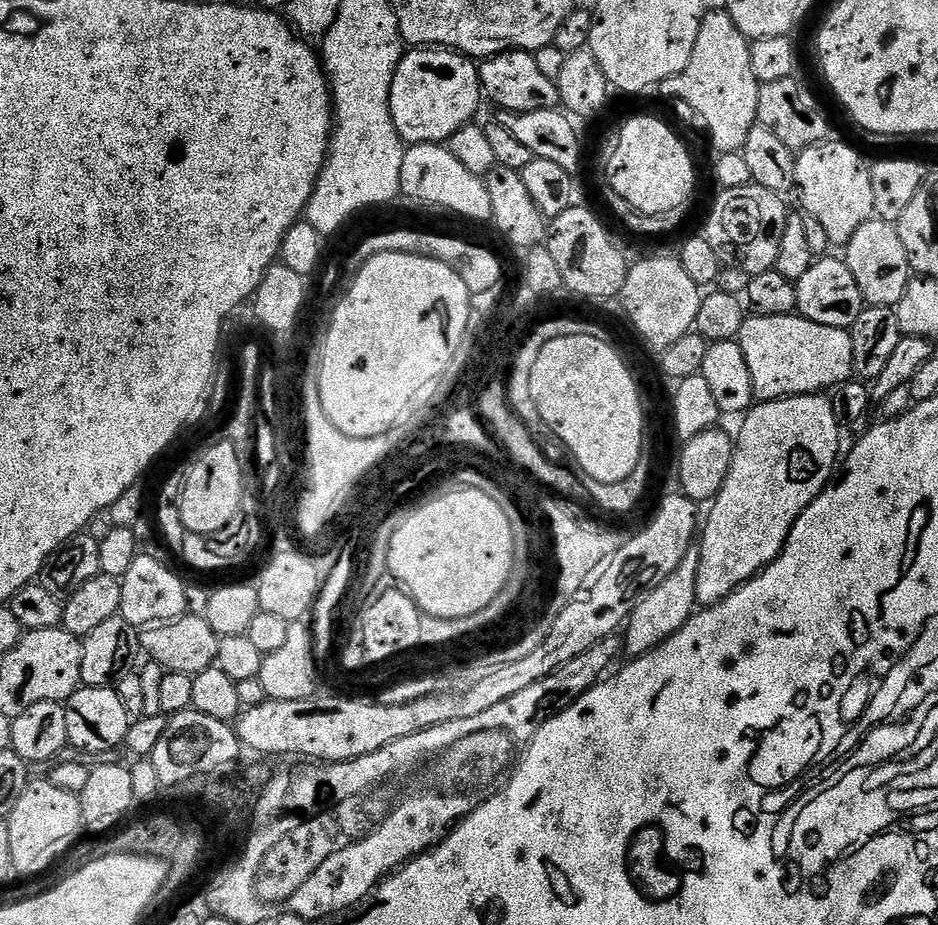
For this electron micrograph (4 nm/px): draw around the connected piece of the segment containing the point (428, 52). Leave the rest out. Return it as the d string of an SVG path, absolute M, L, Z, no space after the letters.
M443 46L405 51L390 86L390 114L405 145L444 144L477 119L482 85L477 61Z

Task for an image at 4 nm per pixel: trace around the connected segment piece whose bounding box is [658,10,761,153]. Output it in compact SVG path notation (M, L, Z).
M726 10L705 11L698 42L694 42L694 54L686 62L686 70L666 78L658 85L658 92L681 100L694 115L700 116L708 127L708 136L717 153L739 152L743 149L750 130L758 121L758 94L761 83L754 78L754 66L750 66L752 45L747 36L734 26L734 18Z

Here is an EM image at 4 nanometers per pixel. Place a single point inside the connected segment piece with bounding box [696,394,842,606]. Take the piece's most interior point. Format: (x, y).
(783, 457)

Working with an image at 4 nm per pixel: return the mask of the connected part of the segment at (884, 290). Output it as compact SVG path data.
M877 218L867 220L858 226L854 238L850 238L843 252L842 259L848 265L850 274L854 274L854 282L858 282L858 290L862 290L865 305L895 308L902 294L906 294L906 286L914 278L906 246L902 246L899 227Z

